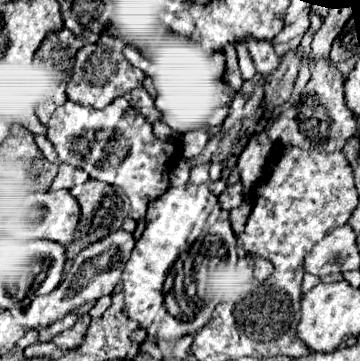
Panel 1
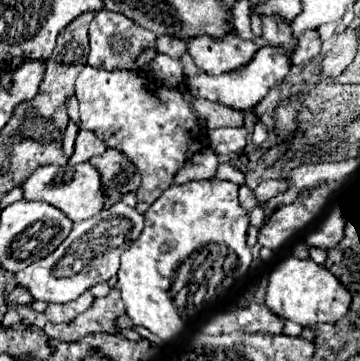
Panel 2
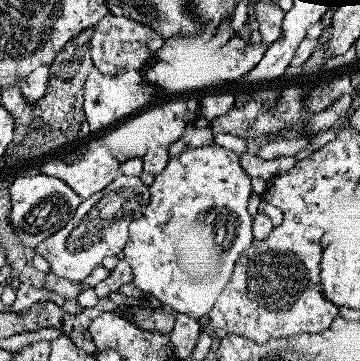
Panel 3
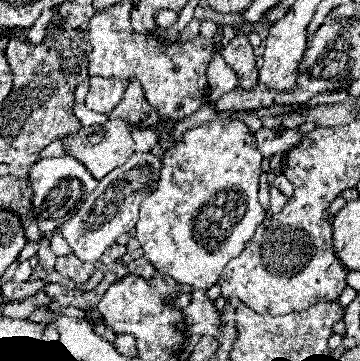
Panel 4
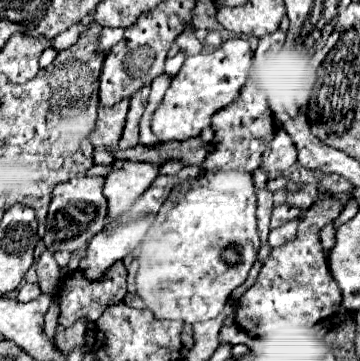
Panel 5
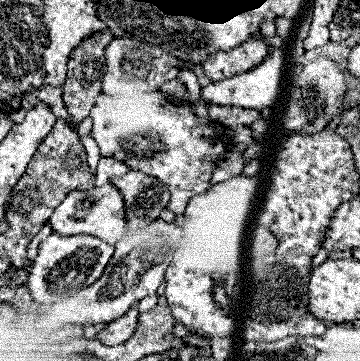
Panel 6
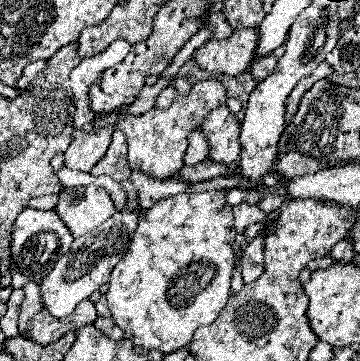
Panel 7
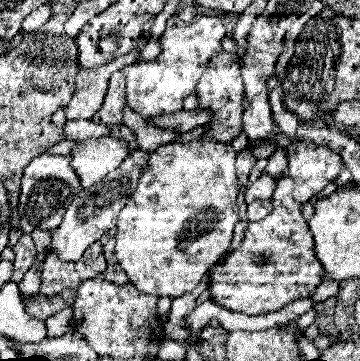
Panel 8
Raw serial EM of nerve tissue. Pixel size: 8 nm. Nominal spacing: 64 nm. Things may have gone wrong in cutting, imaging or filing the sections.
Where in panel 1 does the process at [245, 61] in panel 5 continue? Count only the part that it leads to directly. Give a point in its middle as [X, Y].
[116, 145]

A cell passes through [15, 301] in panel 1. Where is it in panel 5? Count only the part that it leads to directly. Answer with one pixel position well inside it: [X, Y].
[79, 208]

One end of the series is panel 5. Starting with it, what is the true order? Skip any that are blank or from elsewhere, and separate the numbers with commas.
5, 8, 7, 4, 3, 2, 6, 1

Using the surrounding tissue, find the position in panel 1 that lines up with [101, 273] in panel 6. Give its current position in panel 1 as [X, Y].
[60, 275]

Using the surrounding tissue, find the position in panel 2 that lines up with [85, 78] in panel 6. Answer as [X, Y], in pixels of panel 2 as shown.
[70, 51]

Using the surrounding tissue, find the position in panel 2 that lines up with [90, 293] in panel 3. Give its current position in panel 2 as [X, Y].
[77, 317]

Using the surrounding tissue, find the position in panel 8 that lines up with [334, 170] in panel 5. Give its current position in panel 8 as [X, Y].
[313, 142]

